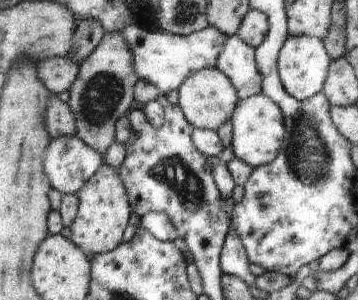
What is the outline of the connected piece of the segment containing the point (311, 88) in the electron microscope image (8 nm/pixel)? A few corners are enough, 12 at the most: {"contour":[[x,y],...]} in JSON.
{"contour":[[290,35],[279,74],[289,95],[312,98],[332,63],[324,40]]}

